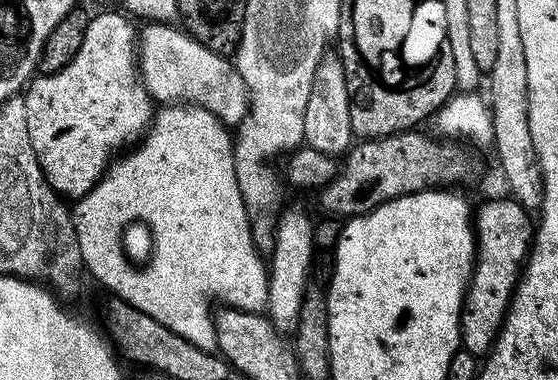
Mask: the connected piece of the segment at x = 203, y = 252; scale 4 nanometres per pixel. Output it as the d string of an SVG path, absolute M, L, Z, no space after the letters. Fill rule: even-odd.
M184 103L159 106L153 112L152 126L142 136L137 146L127 150L117 161L111 162L106 169L106 174L99 179L98 184L87 195L83 195L81 199L77 200L72 207L76 237L80 241L82 266L88 272L89 278L91 275L96 282L103 283L107 287L105 289L107 292L118 295L124 301L128 301L128 305L148 313L150 317L155 317L156 321L166 325L174 333L179 333L180 337L184 337L185 340L205 351L214 351L217 348L212 300L220 301L219 303L225 306L236 307L244 312L260 313L268 306L268 269L263 256L254 245L254 238L251 236L250 217L244 205L243 195L240 193L239 181L236 178L233 138L231 134L228 135L227 131L229 130L222 120L217 119L211 111L203 107L195 107ZM129 223L147 223L150 226L152 253L146 267L133 267L130 264L129 257L126 256L125 249L122 248L122 230Z

